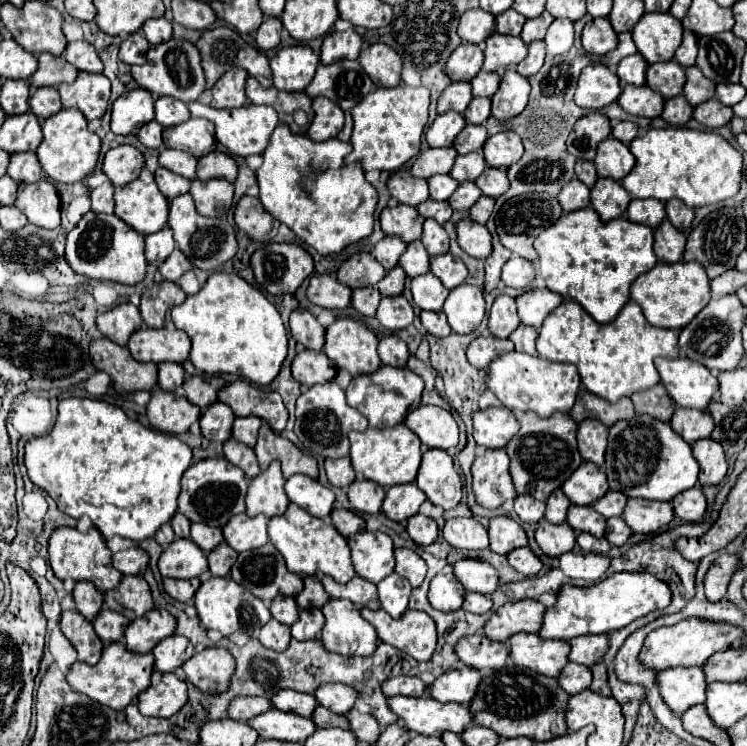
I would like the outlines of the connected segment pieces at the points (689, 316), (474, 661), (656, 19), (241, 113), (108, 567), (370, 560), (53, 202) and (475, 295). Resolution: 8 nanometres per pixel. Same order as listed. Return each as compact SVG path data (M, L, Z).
M673 262L673 264L657 264L649 272L641 274L631 288L631 298L643 308L649 324L657 328L681 330L689 324L711 300L709 278L705 270L697 262Z
M471 634L455 644L455 656L469 668L503 668L509 658L509 646L503 642L485 640L481 634Z
M643 14L639 24L631 30L639 54L649 62L671 60L681 44L683 26L671 14Z
M191 102L189 104L191 116L199 116L199 118L207 118L215 124L215 138L221 146L227 148L227 152L235 154L235 156L249 156L249 154L263 154L263 150L269 144L269 136L275 130L275 126L279 124L277 112L273 112L273 108L269 106L253 106L253 104L245 104L241 108L211 108L199 102Z
M67 526L53 530L49 538L49 564L59 580L65 580L67 576L71 576L75 582L87 580L93 582L99 592L113 590L121 580L121 572L117 572L111 564L111 550L105 546L105 540L97 528L89 528L87 534Z
M357 532L347 538L349 548L353 554L353 564L355 572L377 584L385 576L389 576L395 568L395 558L393 558L393 542L385 532Z
M49 180L21 184L15 206L29 218L31 224L37 224L39 228L59 226L61 200L59 200L55 184Z
M461 284L453 288L443 304L447 322L457 334L471 334L485 316L483 292L477 286Z

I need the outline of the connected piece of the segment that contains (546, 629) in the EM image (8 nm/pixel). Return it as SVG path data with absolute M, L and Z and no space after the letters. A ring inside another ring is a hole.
M617 572L591 586L561 586L555 606L543 614L539 638L571 640L585 634L611 634L671 602L671 592L649 572Z

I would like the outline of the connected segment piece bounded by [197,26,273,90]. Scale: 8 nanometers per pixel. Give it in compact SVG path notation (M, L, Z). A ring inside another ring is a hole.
M221 26L221 28L213 28L213 30L205 30L203 36L197 42L197 48L201 52L203 58L203 70L207 76L207 90L211 90L211 86L229 70L229 68L245 68L249 72L249 76L257 78L261 86L273 86L273 76L271 76L271 68L269 68L269 60L265 56L263 50L249 46L235 30Z

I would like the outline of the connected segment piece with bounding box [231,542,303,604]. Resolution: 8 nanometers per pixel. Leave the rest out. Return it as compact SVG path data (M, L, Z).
M271 542L257 550L241 552L231 568L231 578L267 604L277 594L295 596L303 588L303 578L287 570L283 556Z

